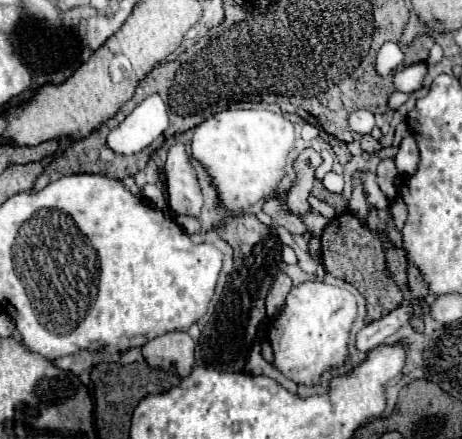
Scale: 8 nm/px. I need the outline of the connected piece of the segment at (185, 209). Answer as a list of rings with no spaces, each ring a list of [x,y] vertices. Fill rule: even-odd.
[[[177,141],[169,149],[169,157],[165,163],[165,177],[167,177],[167,199],[171,209],[177,215],[197,217],[203,207],[203,197],[195,171],[189,163],[189,155],[181,141]]]

